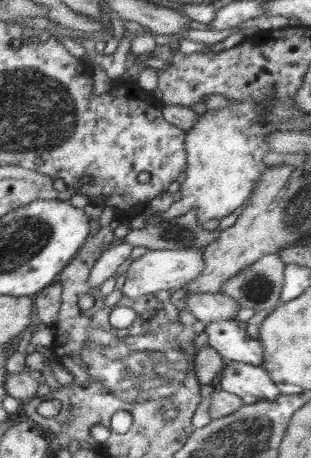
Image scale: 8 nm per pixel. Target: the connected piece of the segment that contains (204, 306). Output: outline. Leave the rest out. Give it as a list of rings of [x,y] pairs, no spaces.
[[[192,293],[186,297],[186,305],[194,317],[206,325],[215,321],[235,320],[240,310],[238,302],[220,293]]]

